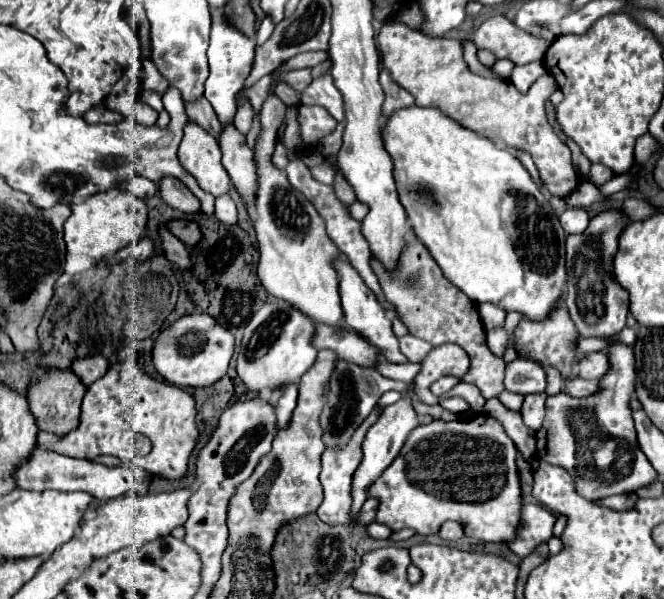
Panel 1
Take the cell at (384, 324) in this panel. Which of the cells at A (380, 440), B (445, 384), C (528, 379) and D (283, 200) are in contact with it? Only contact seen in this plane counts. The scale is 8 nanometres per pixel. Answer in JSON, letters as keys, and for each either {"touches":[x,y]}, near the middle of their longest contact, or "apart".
{"A":"apart","B":"apart","C":"apart","D":{"touches":[339,288]}}

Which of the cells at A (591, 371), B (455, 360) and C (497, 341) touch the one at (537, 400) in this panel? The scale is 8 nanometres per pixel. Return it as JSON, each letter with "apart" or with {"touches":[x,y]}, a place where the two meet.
{"A":"apart","B":"apart","C":"apart"}

